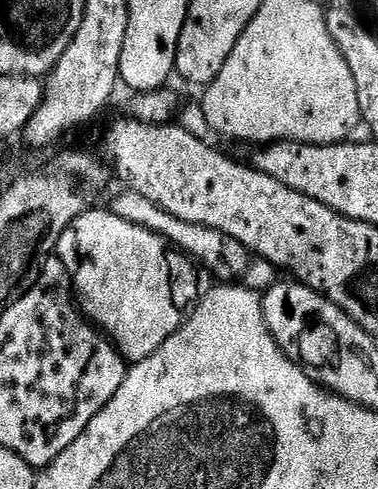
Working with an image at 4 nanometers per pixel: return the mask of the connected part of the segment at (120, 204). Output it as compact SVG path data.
M129 188L123 189L123 191L123 194L118 194L114 198L113 214L165 238L171 246L181 250L195 263L200 264L205 273L207 270L208 273L215 274L218 280L241 279L242 273L248 268L248 264L252 260L251 251L246 250L244 244L224 236L224 232L216 232L216 228L188 224L188 220L180 220L176 216L164 212L164 208L152 204L152 200L147 200L145 196L140 196L140 192Z

